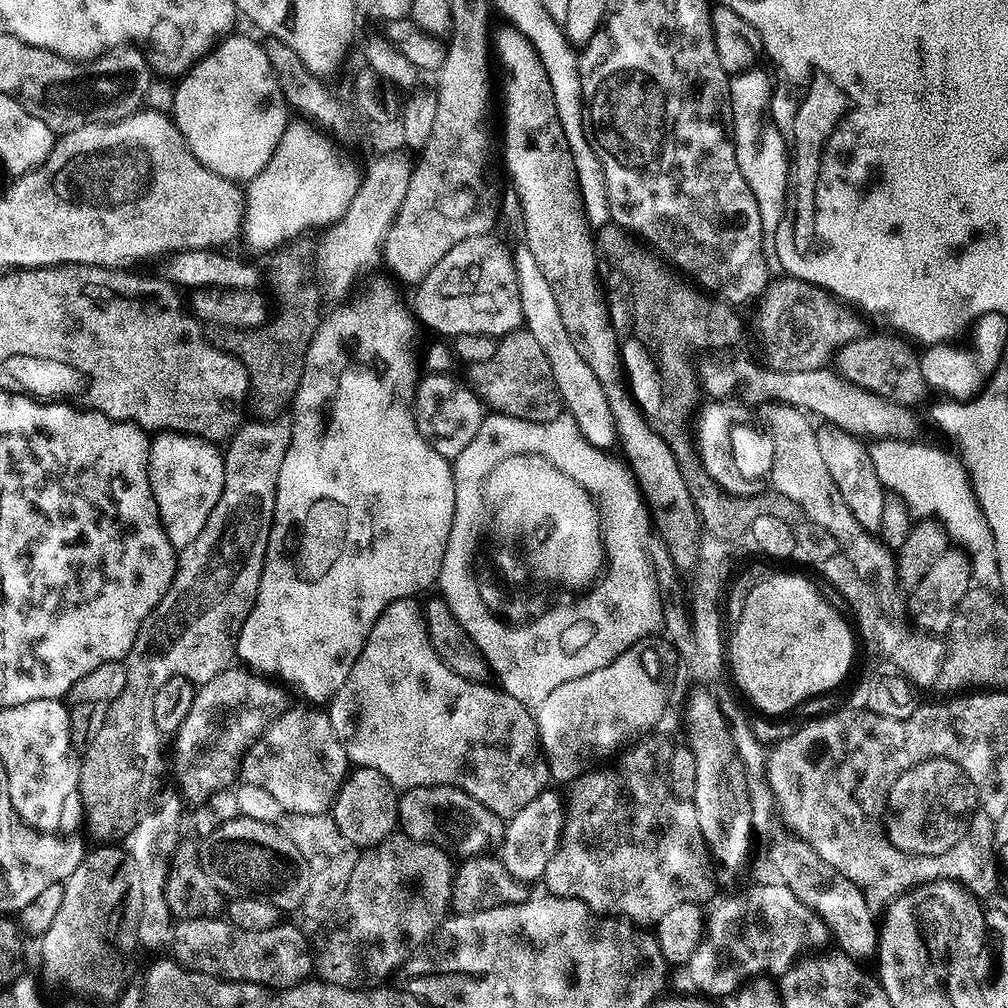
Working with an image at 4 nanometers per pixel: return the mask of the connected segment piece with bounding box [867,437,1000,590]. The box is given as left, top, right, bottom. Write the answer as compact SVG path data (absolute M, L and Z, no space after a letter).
M877 437L869 443L868 453L879 480L889 493L897 495L895 497L901 500L915 519L937 520L949 539L960 538L960 546L969 559L973 579L983 587L999 589L1000 571L993 532L977 504L964 465L951 451L948 453L914 441Z

